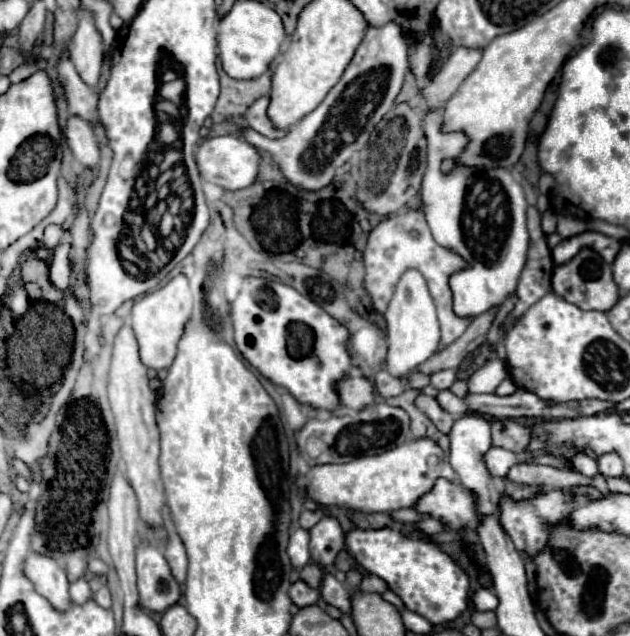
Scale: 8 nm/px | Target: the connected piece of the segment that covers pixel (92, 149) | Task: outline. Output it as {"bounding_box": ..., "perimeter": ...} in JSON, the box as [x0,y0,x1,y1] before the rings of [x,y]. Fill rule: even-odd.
{"bounding_box":[64,115,100,167],"perimeter":[[[70,115],[64,127],[64,139],[70,147],[74,159],[82,167],[96,167],[100,161],[100,149],[96,143],[96,137],[92,133],[92,127],[88,121],[82,121],[78,115]]]}

